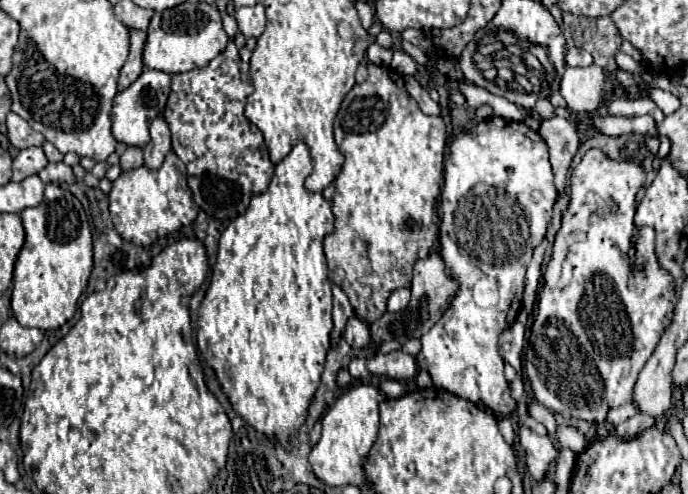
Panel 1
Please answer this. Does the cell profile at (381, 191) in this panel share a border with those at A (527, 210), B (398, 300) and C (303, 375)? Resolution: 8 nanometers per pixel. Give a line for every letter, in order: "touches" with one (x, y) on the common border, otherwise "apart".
A: touches (446, 150)
B: touches (390, 295)
C: touches (324, 239)

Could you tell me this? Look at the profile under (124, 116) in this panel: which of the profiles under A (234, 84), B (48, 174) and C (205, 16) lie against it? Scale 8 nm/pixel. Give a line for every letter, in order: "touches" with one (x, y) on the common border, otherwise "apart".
A: touches (167, 96)
B: apart
C: touches (158, 70)

